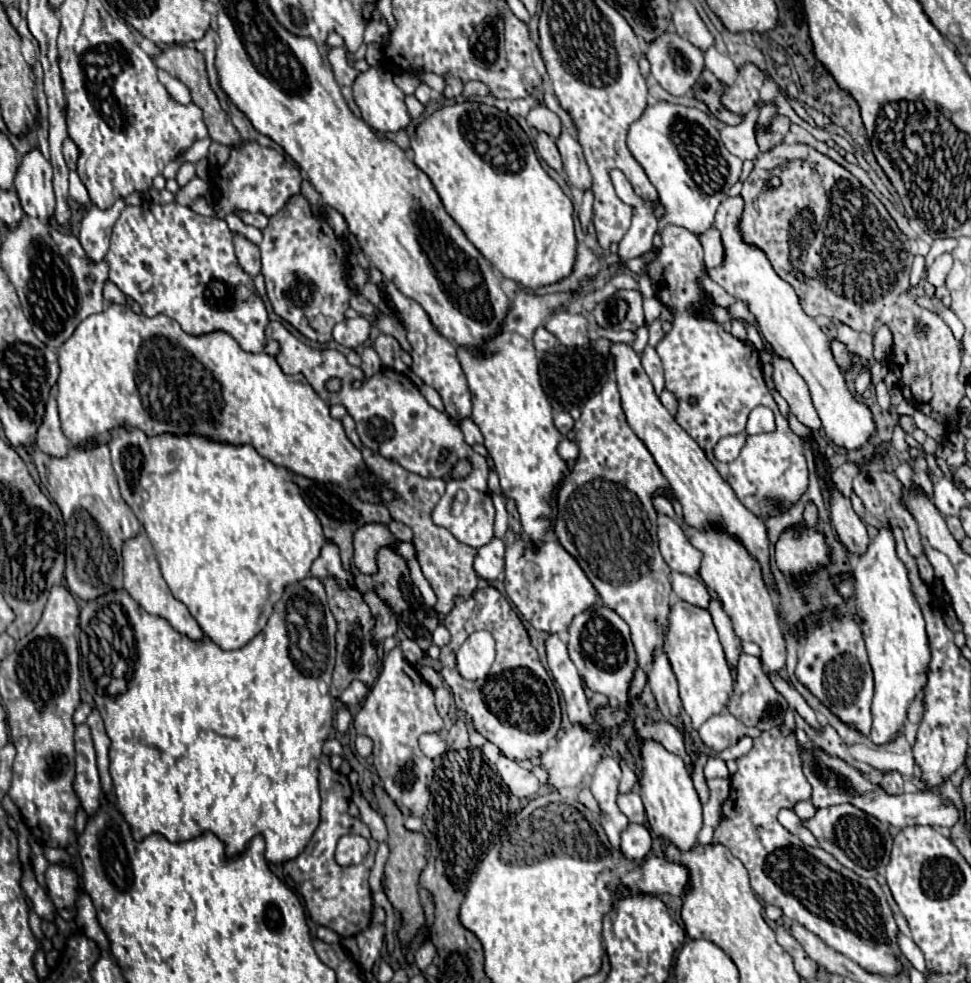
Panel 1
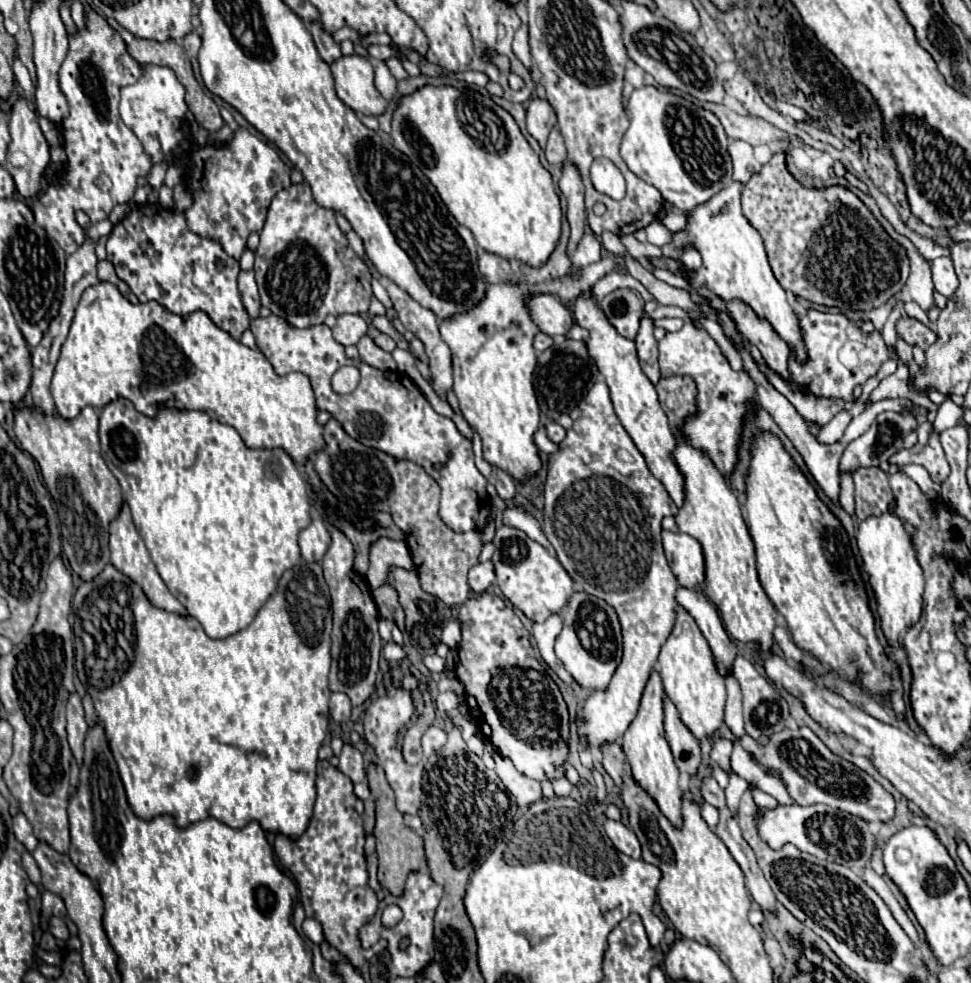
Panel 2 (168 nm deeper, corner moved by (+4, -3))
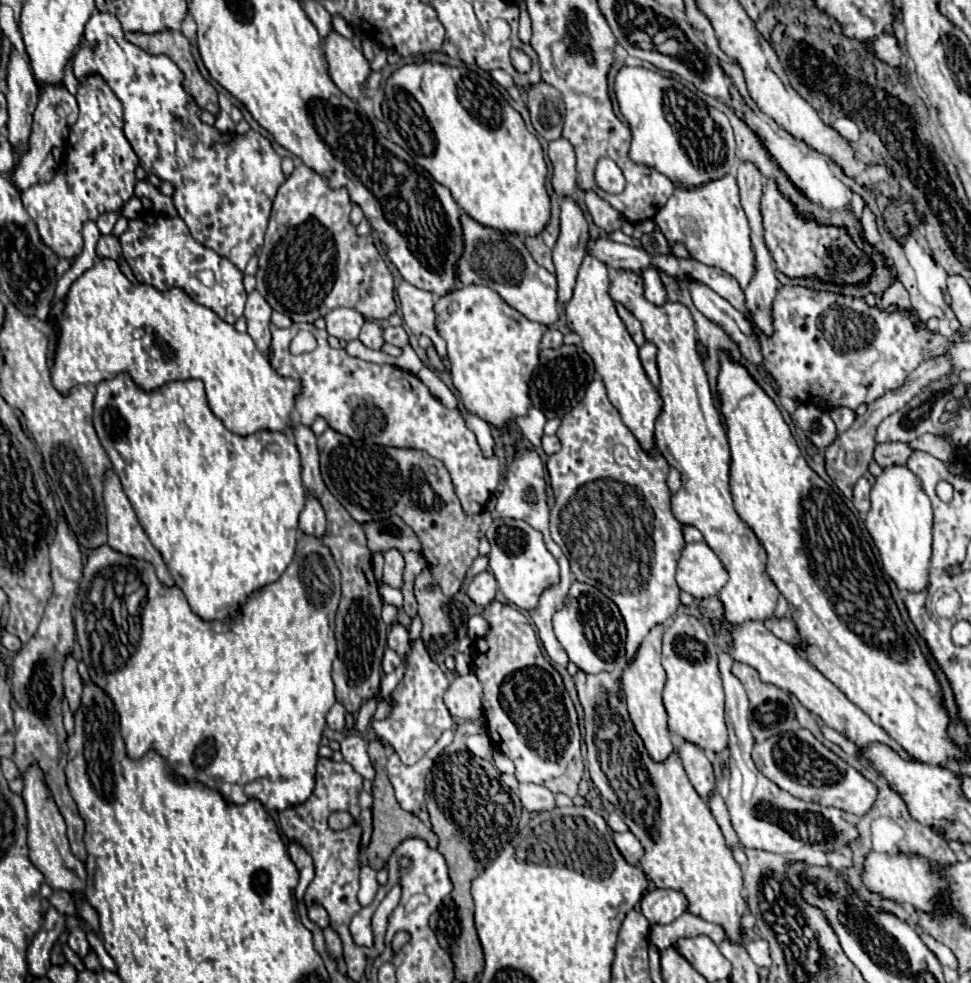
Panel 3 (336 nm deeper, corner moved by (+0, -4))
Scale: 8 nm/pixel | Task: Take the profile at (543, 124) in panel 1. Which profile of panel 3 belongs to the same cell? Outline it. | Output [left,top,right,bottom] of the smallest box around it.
[548,138,576,196]

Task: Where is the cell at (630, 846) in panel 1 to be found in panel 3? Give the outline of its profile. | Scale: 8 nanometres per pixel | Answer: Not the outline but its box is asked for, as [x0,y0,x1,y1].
[614,830,644,866]

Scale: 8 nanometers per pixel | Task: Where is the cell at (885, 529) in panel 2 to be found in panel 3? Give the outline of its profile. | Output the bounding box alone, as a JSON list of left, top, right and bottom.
[866,466,932,592]

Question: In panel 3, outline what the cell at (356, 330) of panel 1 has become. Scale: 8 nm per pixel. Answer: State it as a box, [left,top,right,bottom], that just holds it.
[326,308,364,340]

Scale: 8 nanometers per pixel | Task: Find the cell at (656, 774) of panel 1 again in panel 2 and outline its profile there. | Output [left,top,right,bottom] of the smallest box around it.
[622,669,682,825]

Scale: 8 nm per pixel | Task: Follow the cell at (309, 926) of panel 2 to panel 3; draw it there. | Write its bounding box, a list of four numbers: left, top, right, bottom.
[308,904,328,930]

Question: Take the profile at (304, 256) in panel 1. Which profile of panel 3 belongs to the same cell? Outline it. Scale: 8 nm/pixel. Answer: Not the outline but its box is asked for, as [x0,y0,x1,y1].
[256,164,396,324]

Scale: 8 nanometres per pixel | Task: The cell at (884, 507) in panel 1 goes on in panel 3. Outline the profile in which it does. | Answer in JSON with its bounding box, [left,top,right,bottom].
[854,472,874,516]

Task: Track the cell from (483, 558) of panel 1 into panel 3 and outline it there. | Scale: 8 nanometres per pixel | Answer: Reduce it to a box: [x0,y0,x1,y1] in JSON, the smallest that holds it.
[468,572,496,606]

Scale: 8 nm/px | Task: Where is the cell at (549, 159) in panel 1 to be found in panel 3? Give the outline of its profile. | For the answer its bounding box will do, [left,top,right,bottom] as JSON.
[526,82,564,142]

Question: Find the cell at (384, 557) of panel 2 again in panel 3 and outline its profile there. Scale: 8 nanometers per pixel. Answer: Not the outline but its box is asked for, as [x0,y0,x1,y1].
[382,550,404,588]

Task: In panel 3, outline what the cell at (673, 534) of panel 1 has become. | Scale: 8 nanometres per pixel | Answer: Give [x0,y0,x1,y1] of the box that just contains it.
[676,542,728,598]

